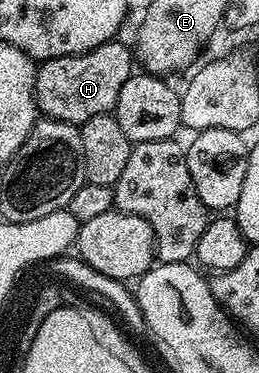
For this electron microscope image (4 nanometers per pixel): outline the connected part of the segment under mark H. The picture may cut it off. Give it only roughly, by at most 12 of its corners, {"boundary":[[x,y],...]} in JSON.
{"boundary":[[118,39],[35,71],[43,117],[111,113],[133,72]]}

